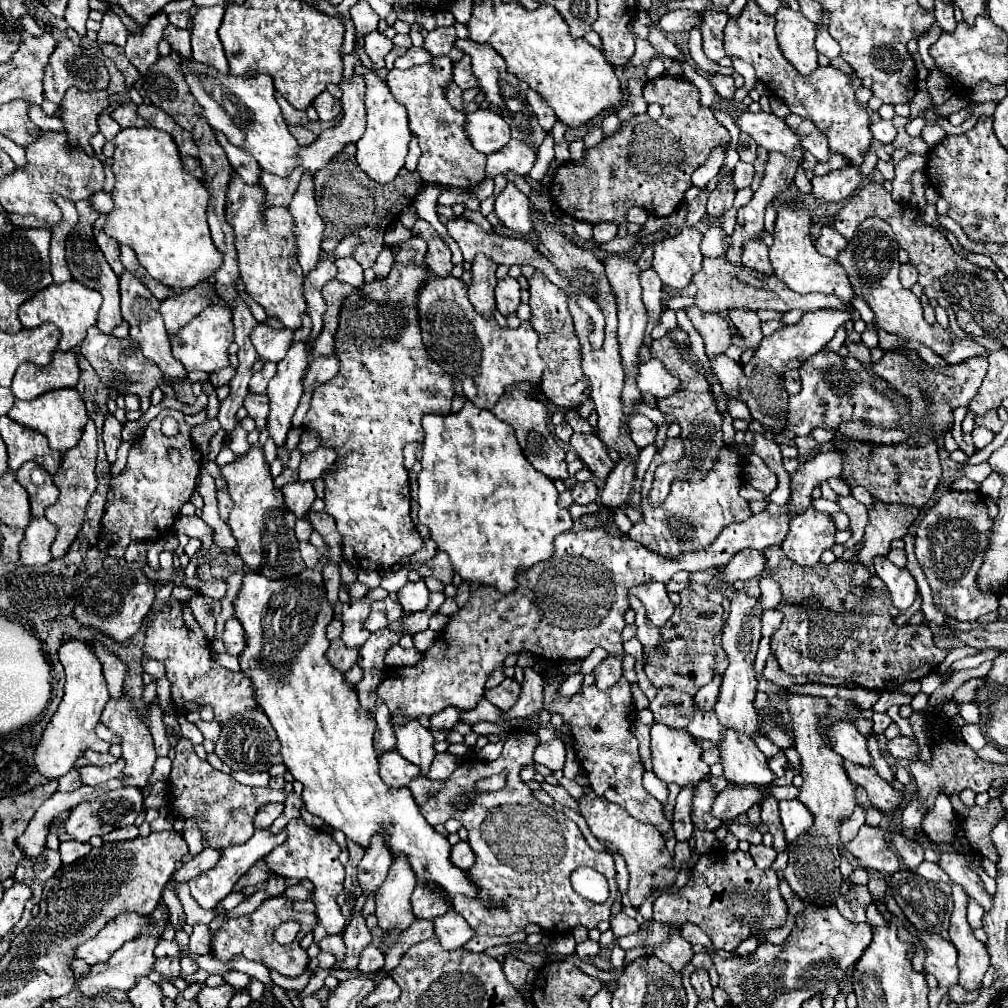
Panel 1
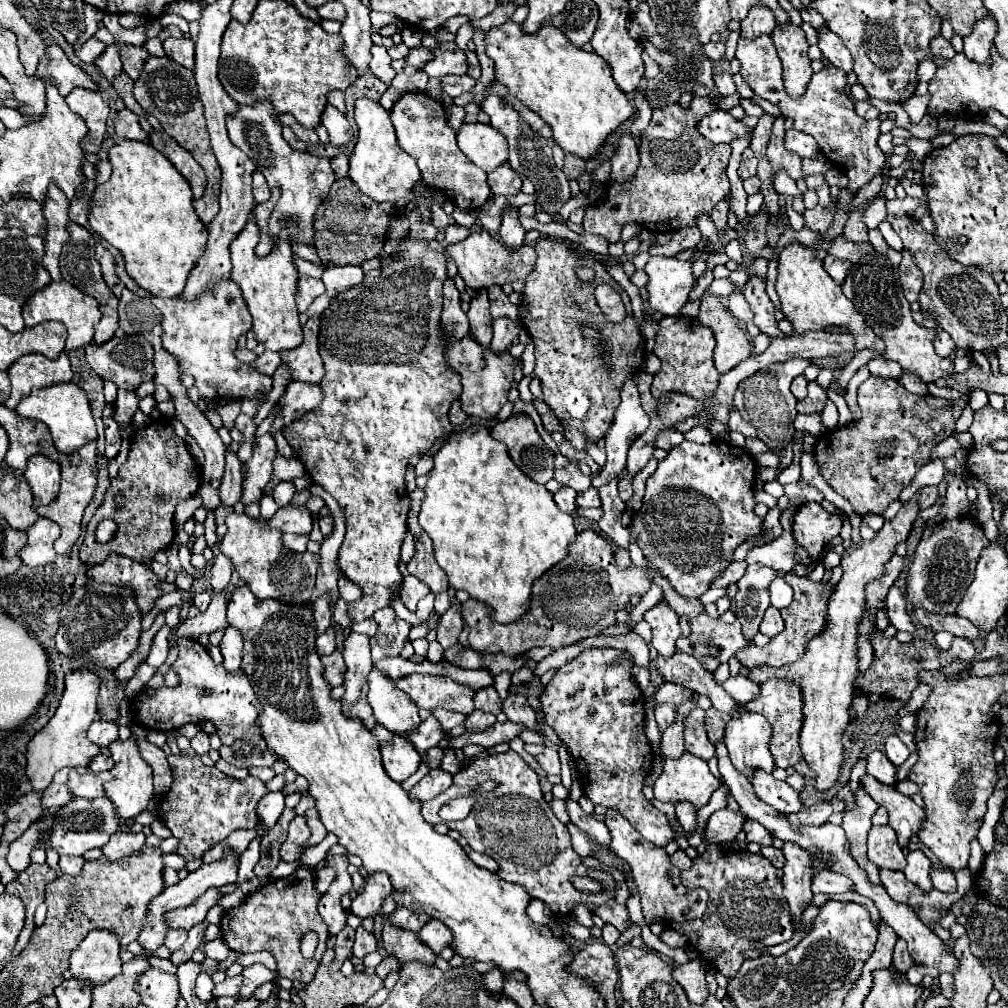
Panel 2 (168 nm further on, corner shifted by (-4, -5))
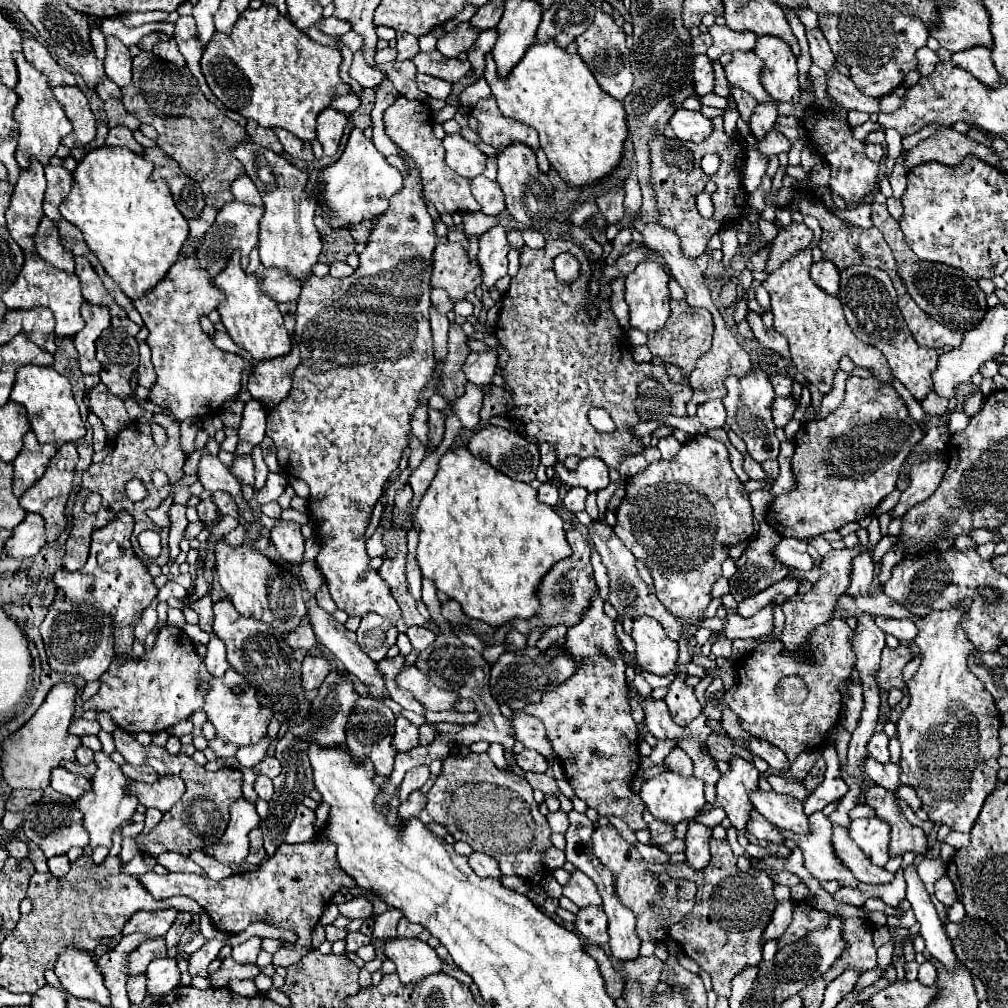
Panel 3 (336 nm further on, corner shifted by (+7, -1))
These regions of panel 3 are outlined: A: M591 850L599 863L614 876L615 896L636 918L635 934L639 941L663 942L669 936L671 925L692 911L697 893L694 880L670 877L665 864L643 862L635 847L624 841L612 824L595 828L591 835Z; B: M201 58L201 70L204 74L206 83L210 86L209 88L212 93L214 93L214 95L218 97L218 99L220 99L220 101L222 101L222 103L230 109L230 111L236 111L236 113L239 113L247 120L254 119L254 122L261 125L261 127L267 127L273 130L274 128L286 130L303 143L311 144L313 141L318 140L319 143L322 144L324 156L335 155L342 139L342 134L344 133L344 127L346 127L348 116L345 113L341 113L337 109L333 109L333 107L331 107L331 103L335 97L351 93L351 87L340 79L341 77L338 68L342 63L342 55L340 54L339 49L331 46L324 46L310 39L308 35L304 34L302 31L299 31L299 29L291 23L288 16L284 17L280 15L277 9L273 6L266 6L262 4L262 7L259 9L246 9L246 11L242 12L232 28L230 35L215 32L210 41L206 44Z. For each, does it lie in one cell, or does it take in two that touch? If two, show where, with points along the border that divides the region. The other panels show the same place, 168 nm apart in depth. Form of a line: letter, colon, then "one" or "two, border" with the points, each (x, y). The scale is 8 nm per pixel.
A: one
B: two, border (330, 106), (325, 108), (316, 118), (317, 139)

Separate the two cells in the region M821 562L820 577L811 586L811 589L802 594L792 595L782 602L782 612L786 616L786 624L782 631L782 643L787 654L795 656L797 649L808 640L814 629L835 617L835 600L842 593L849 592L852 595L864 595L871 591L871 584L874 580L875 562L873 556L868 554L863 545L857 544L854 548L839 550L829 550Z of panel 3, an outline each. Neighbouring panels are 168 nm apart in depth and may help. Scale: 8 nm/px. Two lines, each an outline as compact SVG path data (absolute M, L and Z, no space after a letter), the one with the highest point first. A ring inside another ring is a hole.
M857 544L854 548L845 548L839 550L829 550L821 562L820 577L818 581L811 586L811 589L802 594L792 595L782 602L782 612L786 616L786 624L782 631L782 643L787 654L795 656L797 649L808 640L809 635L814 629L835 617L835 600L842 593L847 592L850 587L851 560L854 559L859 552L863 552L863 545Z
M867 549L859 552L851 560L850 587L848 587L847 592L852 595L868 594L874 580L875 568L877 566L873 562L873 556L868 554Z

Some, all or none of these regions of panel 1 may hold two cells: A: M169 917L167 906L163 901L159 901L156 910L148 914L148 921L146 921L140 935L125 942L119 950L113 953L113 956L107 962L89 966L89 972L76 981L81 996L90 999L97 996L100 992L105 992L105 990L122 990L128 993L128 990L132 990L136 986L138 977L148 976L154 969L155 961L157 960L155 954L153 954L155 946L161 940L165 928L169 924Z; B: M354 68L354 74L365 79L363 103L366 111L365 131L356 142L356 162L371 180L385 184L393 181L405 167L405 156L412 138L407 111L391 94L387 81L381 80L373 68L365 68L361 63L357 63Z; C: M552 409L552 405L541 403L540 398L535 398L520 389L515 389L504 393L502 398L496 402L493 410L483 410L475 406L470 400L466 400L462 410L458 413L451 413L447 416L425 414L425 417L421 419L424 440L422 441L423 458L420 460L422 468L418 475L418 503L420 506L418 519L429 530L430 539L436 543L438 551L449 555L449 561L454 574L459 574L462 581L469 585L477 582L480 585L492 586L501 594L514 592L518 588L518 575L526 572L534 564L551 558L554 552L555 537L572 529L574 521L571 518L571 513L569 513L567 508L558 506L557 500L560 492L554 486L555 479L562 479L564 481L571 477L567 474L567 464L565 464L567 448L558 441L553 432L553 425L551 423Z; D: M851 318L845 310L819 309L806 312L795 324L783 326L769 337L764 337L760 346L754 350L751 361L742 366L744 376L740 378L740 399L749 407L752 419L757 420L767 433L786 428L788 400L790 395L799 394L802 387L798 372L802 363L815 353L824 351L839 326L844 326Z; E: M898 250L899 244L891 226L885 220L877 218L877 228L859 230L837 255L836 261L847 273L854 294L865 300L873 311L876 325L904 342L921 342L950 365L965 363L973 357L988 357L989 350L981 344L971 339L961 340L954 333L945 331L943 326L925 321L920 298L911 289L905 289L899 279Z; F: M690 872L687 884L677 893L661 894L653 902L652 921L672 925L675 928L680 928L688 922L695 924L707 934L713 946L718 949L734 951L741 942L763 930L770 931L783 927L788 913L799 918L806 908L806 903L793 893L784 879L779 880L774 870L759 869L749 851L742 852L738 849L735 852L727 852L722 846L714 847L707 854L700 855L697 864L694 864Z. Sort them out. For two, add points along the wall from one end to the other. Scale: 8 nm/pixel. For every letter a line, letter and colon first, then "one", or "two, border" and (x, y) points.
A: one
B: one
C: two, border (492, 410), (497, 417), (514, 430), (516, 442), (524, 457), (538, 471), (553, 481)
D: two, border (797, 370), (790, 369), (783, 376), (783, 386), (789, 395)
E: two, border (950, 332), (951, 350), (945, 358)
F: two, border (780, 880), (778, 889), (784, 899), (788, 912)

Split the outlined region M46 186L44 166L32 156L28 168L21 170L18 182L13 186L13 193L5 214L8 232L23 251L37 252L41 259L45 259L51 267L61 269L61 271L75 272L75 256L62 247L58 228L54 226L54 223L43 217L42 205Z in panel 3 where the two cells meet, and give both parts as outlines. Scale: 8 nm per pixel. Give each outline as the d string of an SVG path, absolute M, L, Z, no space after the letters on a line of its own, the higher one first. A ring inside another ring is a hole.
M32 156L28 168L21 170L13 186L5 222L12 239L23 251L35 252L34 232L43 219L43 200L46 192L45 169Z
M43 217L34 232L35 252L45 259L51 267L61 271L75 272L75 256L71 251L66 251L60 243L58 228L54 223Z

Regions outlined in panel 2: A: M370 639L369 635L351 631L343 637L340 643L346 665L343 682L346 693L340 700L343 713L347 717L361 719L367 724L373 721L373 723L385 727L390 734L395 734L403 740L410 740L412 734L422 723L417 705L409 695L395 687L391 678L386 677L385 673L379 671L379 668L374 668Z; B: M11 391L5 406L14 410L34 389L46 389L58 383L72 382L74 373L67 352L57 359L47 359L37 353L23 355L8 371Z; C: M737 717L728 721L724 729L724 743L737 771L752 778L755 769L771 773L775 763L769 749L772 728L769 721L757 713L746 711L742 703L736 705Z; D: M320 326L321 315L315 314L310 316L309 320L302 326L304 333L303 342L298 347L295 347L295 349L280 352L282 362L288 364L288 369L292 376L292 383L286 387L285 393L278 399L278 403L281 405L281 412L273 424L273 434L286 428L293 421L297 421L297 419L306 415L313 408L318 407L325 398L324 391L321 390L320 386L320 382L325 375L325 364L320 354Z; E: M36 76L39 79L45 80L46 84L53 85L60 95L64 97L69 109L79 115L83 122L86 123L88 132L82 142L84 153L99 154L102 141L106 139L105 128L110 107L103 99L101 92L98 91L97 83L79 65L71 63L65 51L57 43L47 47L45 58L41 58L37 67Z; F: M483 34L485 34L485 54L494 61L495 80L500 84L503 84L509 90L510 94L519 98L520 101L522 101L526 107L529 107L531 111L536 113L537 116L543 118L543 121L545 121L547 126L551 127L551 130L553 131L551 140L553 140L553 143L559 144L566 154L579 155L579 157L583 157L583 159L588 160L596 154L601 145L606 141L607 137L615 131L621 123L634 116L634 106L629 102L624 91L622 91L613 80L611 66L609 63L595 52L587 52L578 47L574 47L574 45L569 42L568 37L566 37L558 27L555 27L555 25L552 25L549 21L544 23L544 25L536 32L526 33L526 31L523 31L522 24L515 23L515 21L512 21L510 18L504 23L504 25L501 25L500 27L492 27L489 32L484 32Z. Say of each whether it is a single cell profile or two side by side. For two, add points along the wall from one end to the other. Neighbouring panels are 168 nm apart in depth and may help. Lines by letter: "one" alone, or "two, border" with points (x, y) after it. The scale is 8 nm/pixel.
A: two, border (374, 668), (367, 675), (367, 700), (371, 707), (373, 720)
B: one
C: one
D: two, border (292, 380), (299, 379), (319, 384)
E: two, border (97, 91), (77, 87), (73, 88), (64, 97)
F: one

